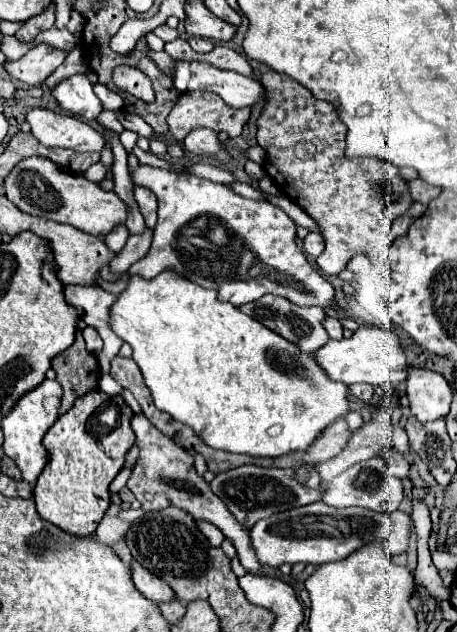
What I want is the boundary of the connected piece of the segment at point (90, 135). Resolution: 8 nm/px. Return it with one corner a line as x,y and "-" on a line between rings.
38,107
28,109
26,121
32,127
32,135
46,147
64,147
82,153
102,153
106,147
106,139
102,137
102,133
72,115
62,115

